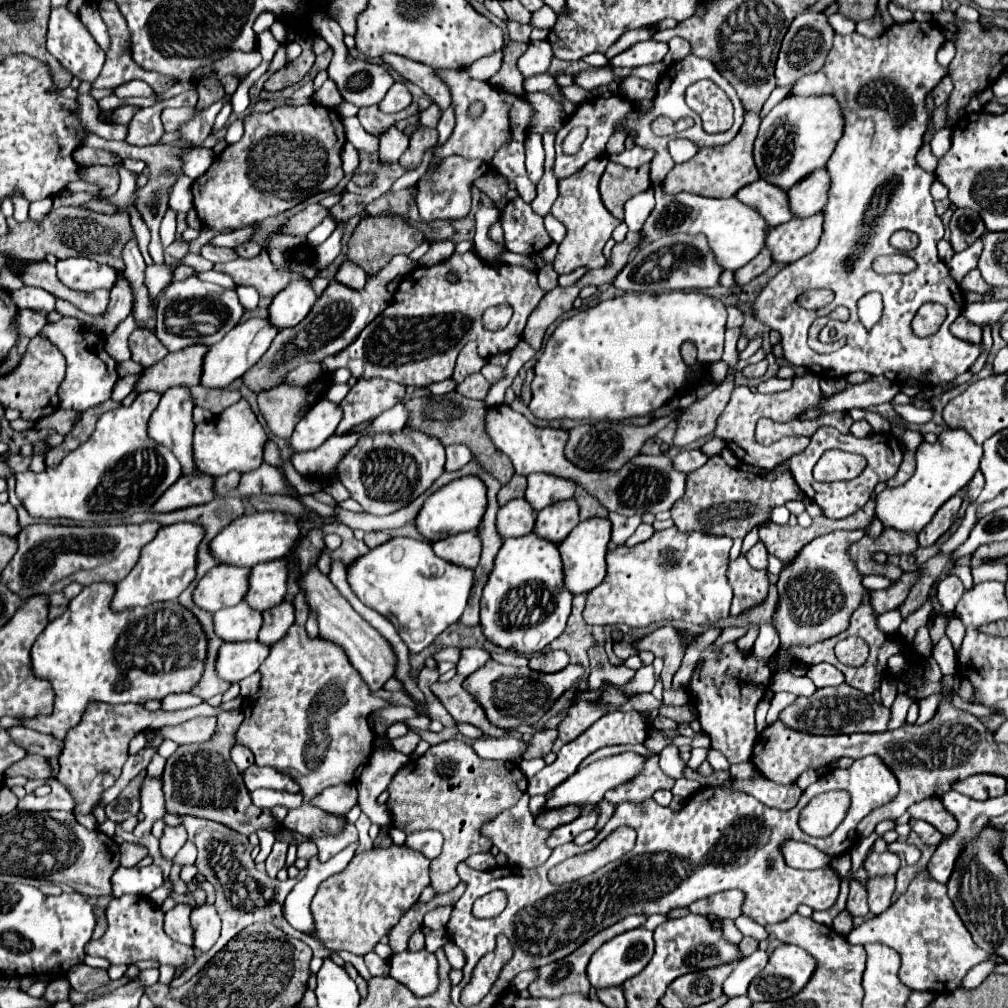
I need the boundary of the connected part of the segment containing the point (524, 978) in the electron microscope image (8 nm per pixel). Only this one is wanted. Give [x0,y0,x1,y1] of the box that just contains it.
[513,970,537,992]

